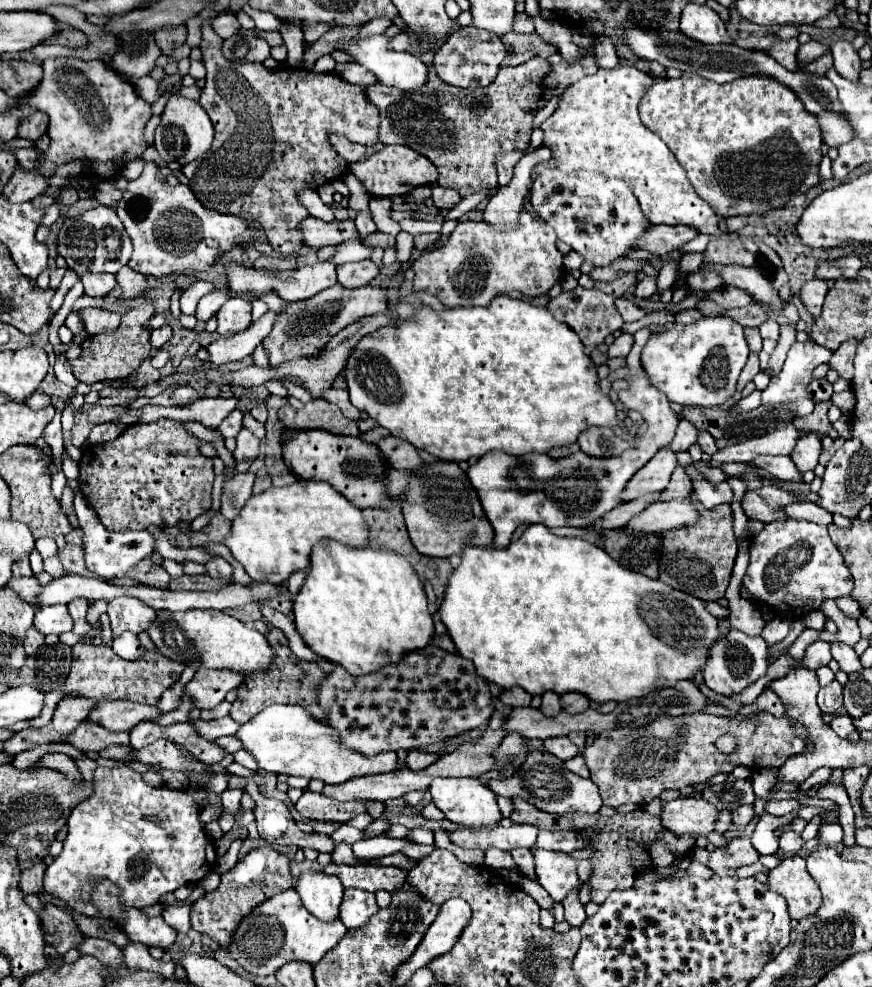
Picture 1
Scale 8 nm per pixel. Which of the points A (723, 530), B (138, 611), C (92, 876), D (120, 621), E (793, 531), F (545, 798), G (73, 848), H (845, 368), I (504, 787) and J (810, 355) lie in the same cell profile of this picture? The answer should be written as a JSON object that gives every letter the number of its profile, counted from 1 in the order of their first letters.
{"A":1,"B":2,"C":3,"D":2,"E":4,"F":5,"G":3,"H":6,"I":5,"J":7}

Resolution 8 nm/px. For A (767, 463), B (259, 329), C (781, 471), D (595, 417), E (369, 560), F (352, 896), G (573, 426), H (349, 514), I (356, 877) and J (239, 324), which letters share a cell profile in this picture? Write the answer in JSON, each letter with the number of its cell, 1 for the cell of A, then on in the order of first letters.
{"A":1,"B":2,"C":1,"D":3,"E":4,"F":5,"G":3,"H":6,"I":7,"J":8}

